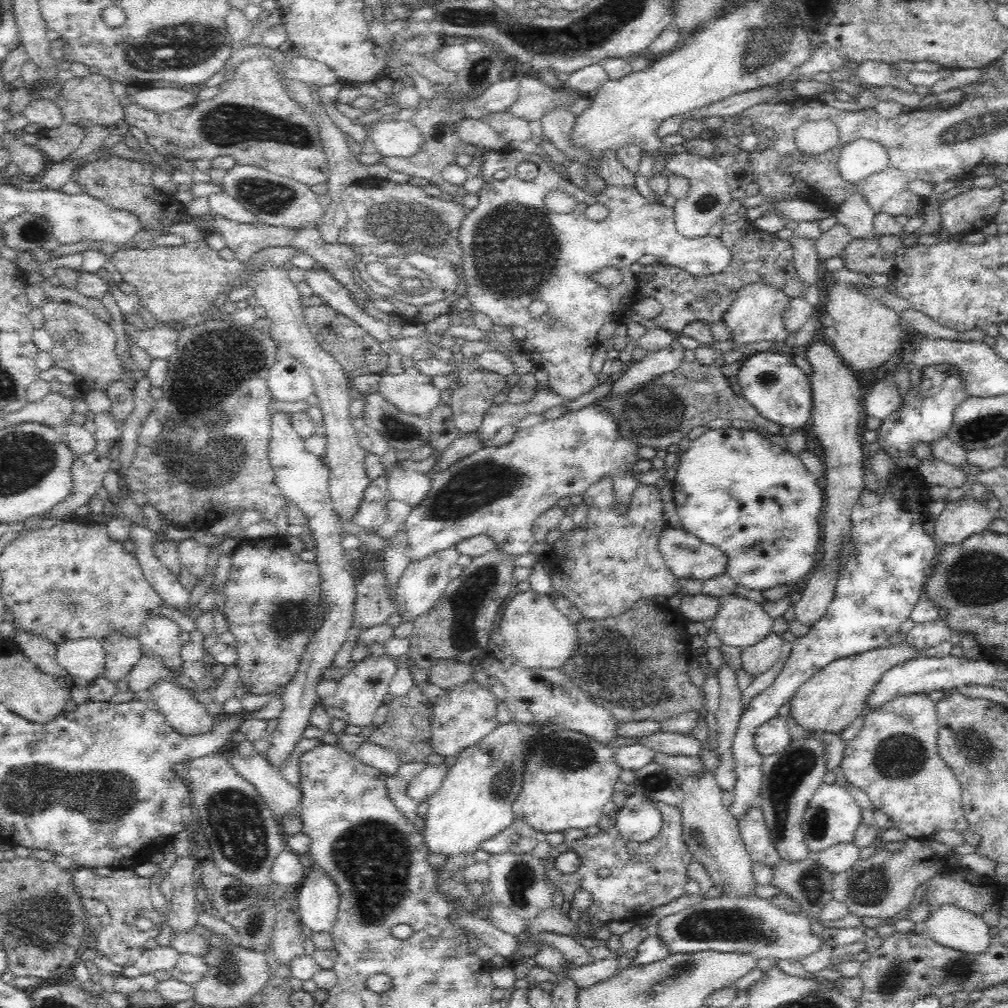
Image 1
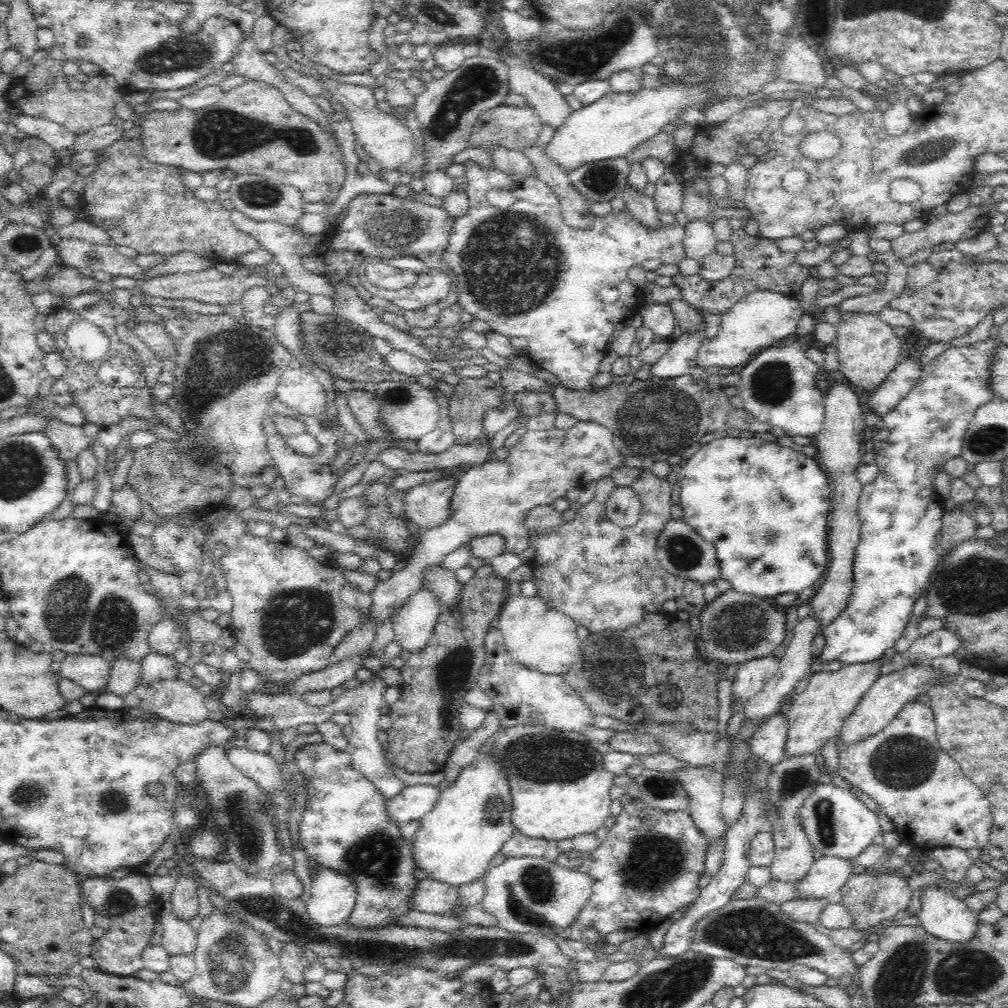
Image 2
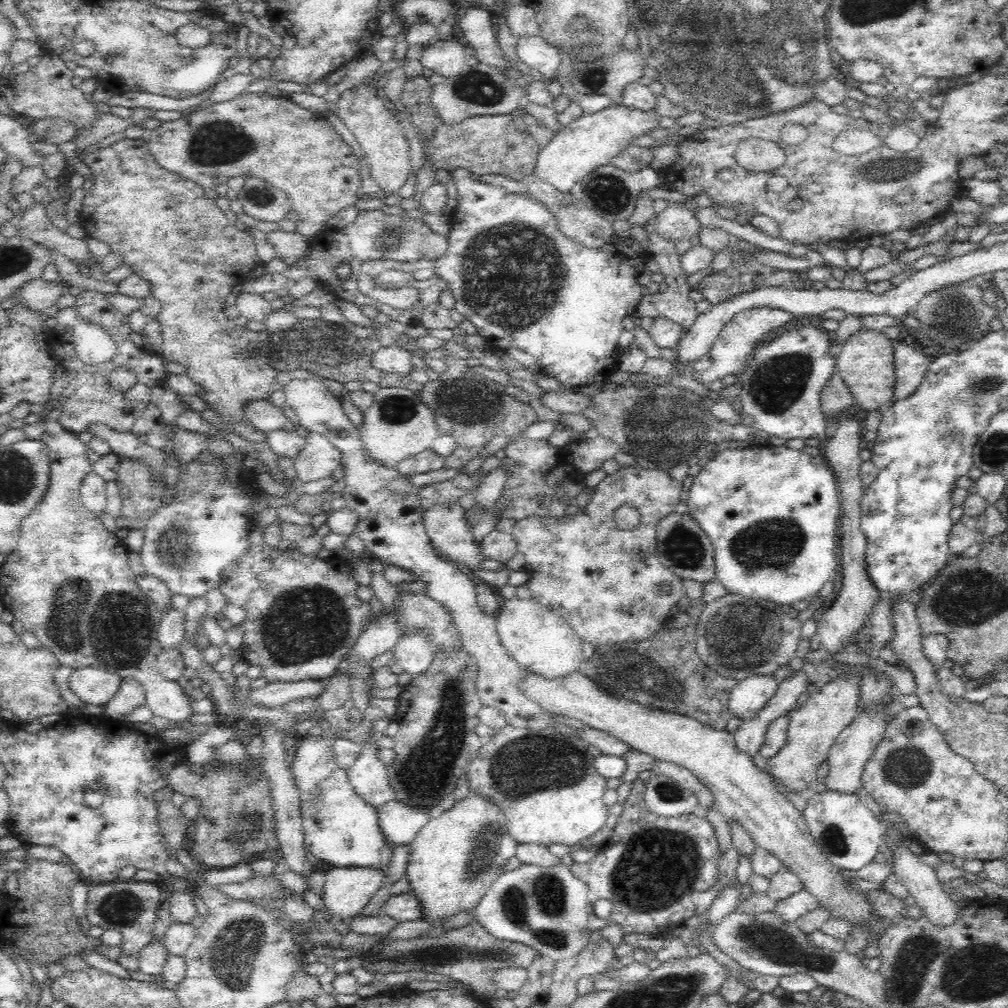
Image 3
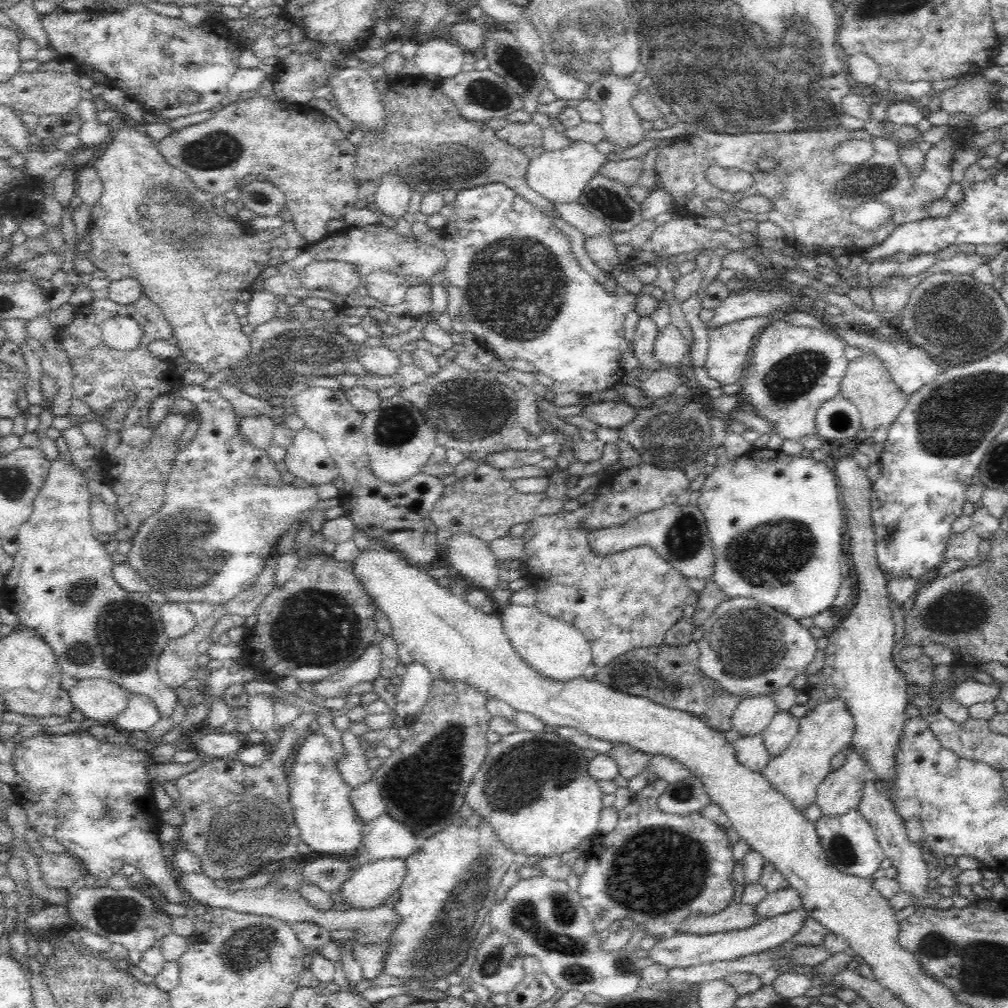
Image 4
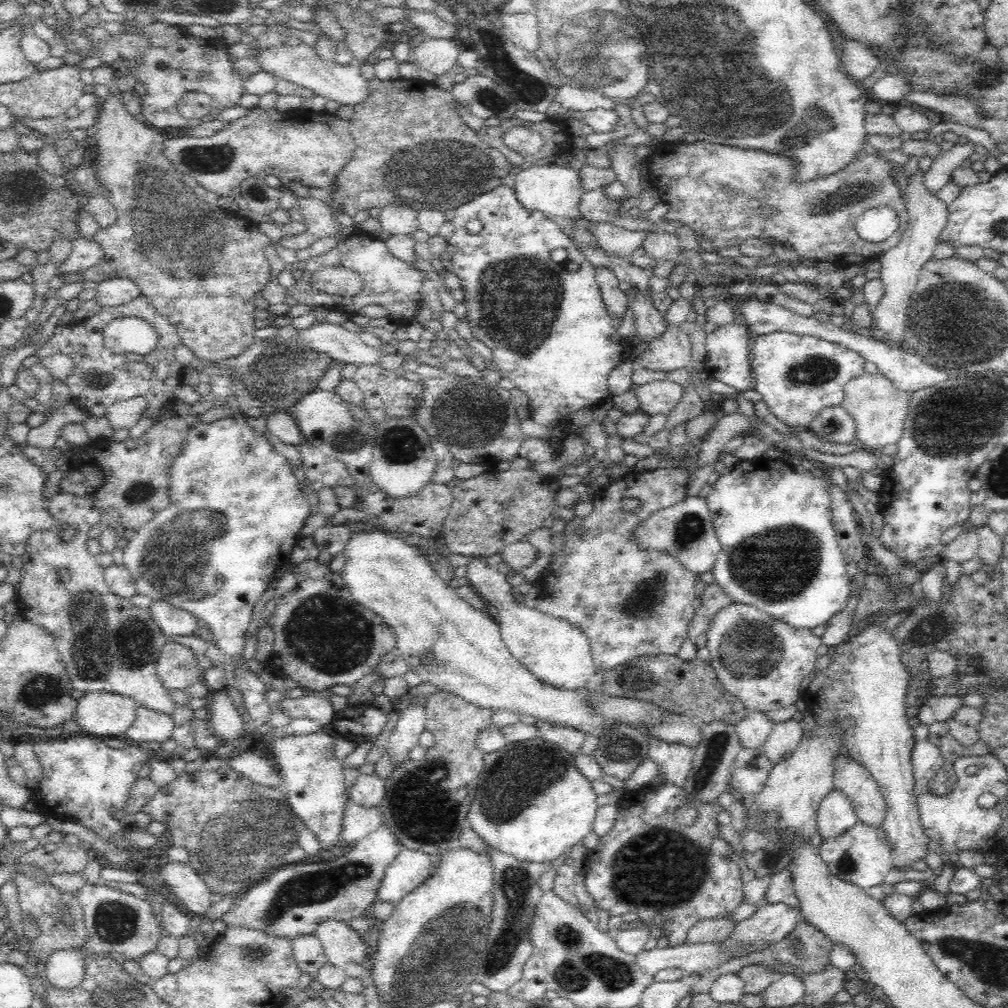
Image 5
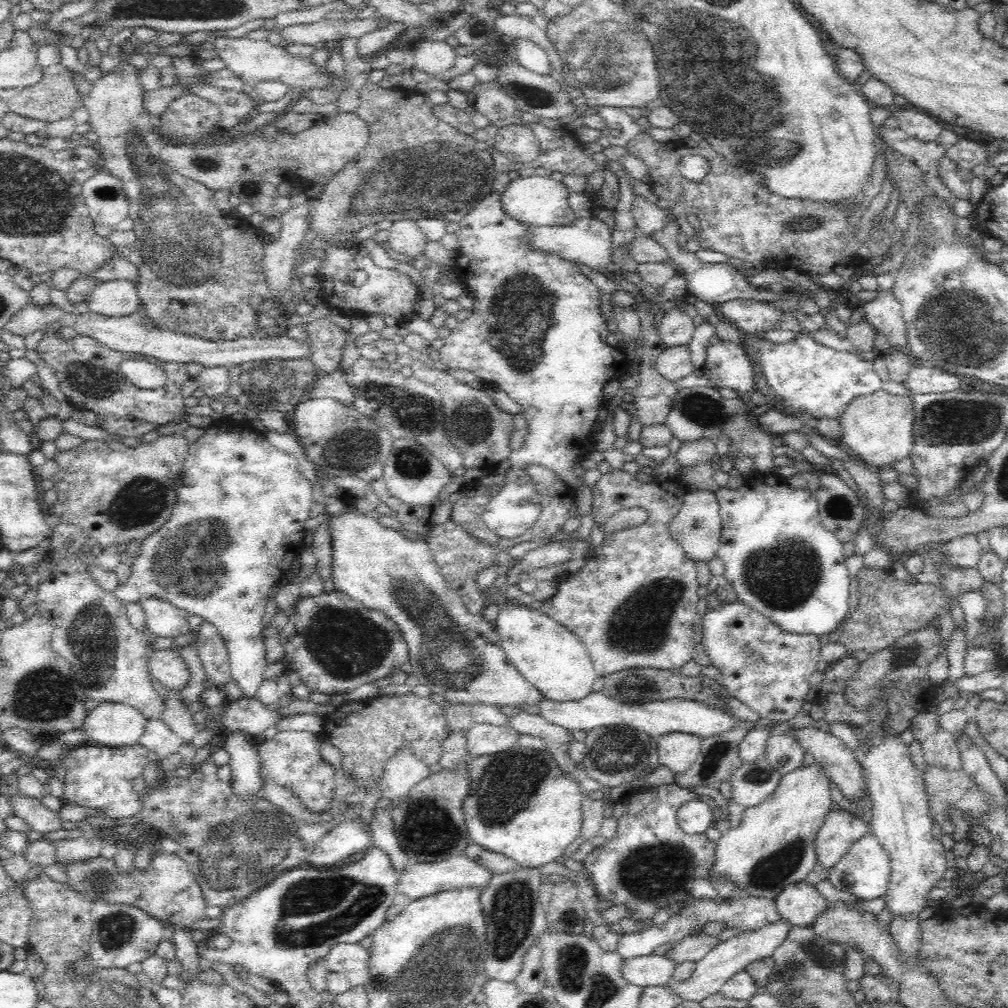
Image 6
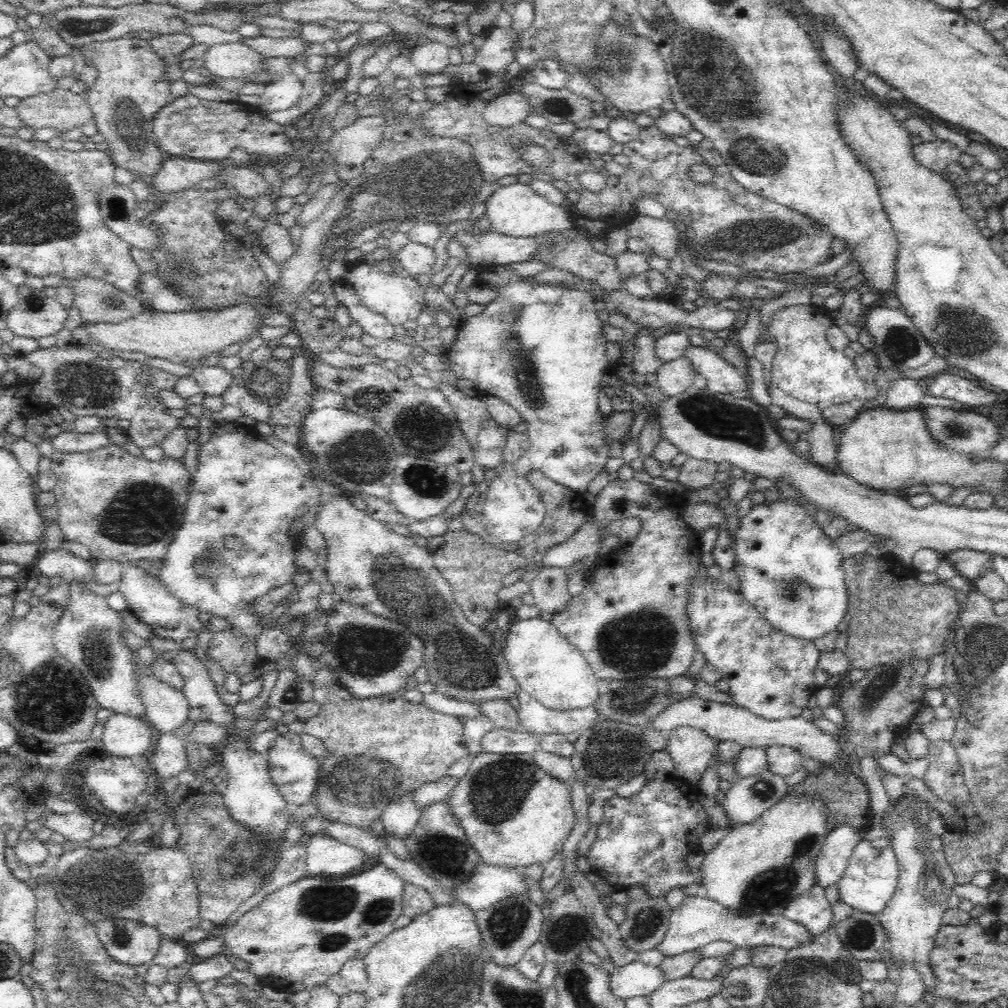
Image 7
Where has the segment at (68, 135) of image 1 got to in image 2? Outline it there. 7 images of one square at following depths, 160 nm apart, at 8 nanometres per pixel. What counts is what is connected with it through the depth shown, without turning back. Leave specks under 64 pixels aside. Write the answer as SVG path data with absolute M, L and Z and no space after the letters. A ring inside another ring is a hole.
M118 121L106 126L91 128L90 132L84 132L84 134L74 137L74 146L71 150L75 153L84 150L102 152L121 140L123 132L124 129Z

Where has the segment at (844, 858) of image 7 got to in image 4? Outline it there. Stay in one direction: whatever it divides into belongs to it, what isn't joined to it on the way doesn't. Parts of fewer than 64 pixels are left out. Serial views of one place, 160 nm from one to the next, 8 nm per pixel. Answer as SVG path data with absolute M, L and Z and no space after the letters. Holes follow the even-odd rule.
M850 741L845 749L844 762L838 770L826 775L818 785L816 805L821 814L841 815L852 807L858 807L864 790L864 782L871 776L867 759Z

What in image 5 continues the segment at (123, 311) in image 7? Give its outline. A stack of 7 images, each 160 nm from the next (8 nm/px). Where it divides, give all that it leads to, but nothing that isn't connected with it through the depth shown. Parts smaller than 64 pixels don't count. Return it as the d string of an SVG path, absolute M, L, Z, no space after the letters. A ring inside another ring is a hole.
M123 277L100 282L95 290L94 300L102 307L122 306L141 297L134 280Z

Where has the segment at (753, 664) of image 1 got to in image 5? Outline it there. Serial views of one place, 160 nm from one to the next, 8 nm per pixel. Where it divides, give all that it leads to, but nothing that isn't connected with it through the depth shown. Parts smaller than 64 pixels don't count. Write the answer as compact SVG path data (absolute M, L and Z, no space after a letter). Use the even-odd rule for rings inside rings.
M746 712L745 717L735 724L741 746L748 750L763 748L765 740L770 736L775 723L768 720L764 713Z

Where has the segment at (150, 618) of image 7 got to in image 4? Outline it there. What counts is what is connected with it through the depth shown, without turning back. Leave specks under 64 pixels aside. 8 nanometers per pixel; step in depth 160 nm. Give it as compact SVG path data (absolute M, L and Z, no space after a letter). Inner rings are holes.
M167 601L160 605L160 610L164 635L169 640L186 636L196 626L197 620L185 604Z

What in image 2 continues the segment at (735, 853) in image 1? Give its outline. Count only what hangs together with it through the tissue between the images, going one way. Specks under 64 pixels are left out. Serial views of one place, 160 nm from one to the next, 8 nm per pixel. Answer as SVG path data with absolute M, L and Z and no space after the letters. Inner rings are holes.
M698 766L698 768L687 768L676 773L678 780L682 783L688 797L688 804L685 811L692 819L693 826L697 828L708 849L712 848L716 842L724 840L726 842L726 834L728 821L724 817L721 810L722 783L723 778L721 772L715 770L715 766Z

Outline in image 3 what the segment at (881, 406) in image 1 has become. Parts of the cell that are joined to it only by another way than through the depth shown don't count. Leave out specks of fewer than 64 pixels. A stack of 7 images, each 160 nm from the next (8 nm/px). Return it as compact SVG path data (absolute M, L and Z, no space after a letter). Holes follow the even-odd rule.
M897 343L894 350L895 383L892 402L908 398L920 386L929 362L930 358L920 351L920 343Z

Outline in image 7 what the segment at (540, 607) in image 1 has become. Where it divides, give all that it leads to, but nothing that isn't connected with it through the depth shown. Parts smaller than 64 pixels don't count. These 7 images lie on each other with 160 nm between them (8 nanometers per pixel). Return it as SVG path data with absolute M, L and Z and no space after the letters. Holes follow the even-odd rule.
M540 617L518 620L511 624L506 647L502 650L508 669L519 689L524 690L540 705L558 711L596 706L599 680L595 678L583 654L558 632L551 622Z

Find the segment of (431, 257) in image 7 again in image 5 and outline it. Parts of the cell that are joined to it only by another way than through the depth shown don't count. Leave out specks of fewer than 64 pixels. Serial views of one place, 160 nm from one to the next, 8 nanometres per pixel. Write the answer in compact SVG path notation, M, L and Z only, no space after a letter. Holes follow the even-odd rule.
M407 204L385 205L375 216L381 228L391 236L412 236L419 230L418 214Z

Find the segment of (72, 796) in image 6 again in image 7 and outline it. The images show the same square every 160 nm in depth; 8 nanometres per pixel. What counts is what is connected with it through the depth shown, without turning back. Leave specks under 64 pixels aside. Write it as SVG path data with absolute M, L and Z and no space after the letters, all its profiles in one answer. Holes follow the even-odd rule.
M112 757L96 760L84 772L84 786L96 794L108 810L126 812L134 808L134 802L148 788L149 773L151 773L150 757L120 758Z

